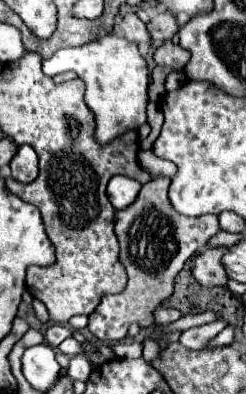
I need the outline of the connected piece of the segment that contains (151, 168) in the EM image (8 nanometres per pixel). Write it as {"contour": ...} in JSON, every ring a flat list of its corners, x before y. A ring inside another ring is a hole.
{"contour":[[145,149,145,151,139,151,139,163,141,167,147,171,147,173,153,173,153,175,167,175,171,179,171,175,175,175,175,165,159,159,151,149]]}

